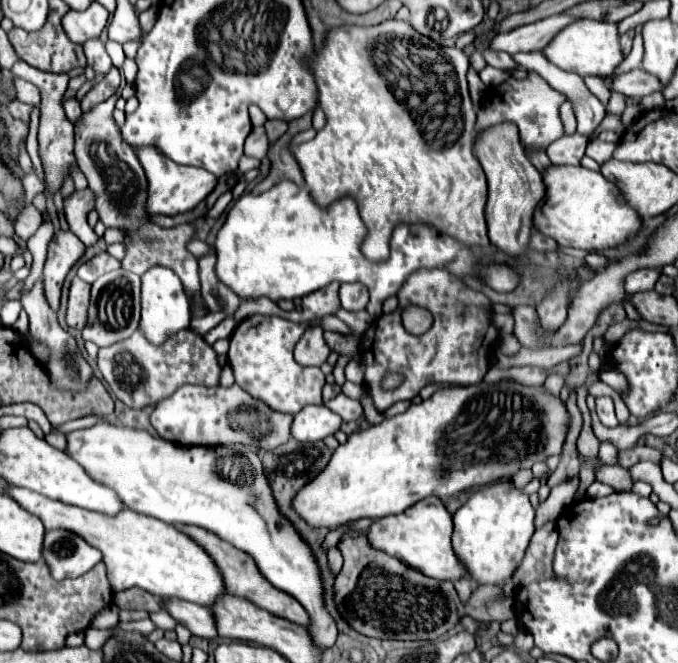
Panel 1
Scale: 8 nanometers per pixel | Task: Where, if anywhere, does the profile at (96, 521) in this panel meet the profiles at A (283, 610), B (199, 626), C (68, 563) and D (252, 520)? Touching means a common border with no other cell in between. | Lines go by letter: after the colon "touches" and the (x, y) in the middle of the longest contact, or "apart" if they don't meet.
A: touches (207, 552)
B: touches (187, 601)
C: touches (80, 537)
D: touches (151, 516)

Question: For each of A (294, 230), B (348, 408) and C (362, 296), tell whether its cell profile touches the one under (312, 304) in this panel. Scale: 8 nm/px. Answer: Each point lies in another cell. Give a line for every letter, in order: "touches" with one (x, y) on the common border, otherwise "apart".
A: touches (322, 287)
B: apart
C: touches (339, 297)

